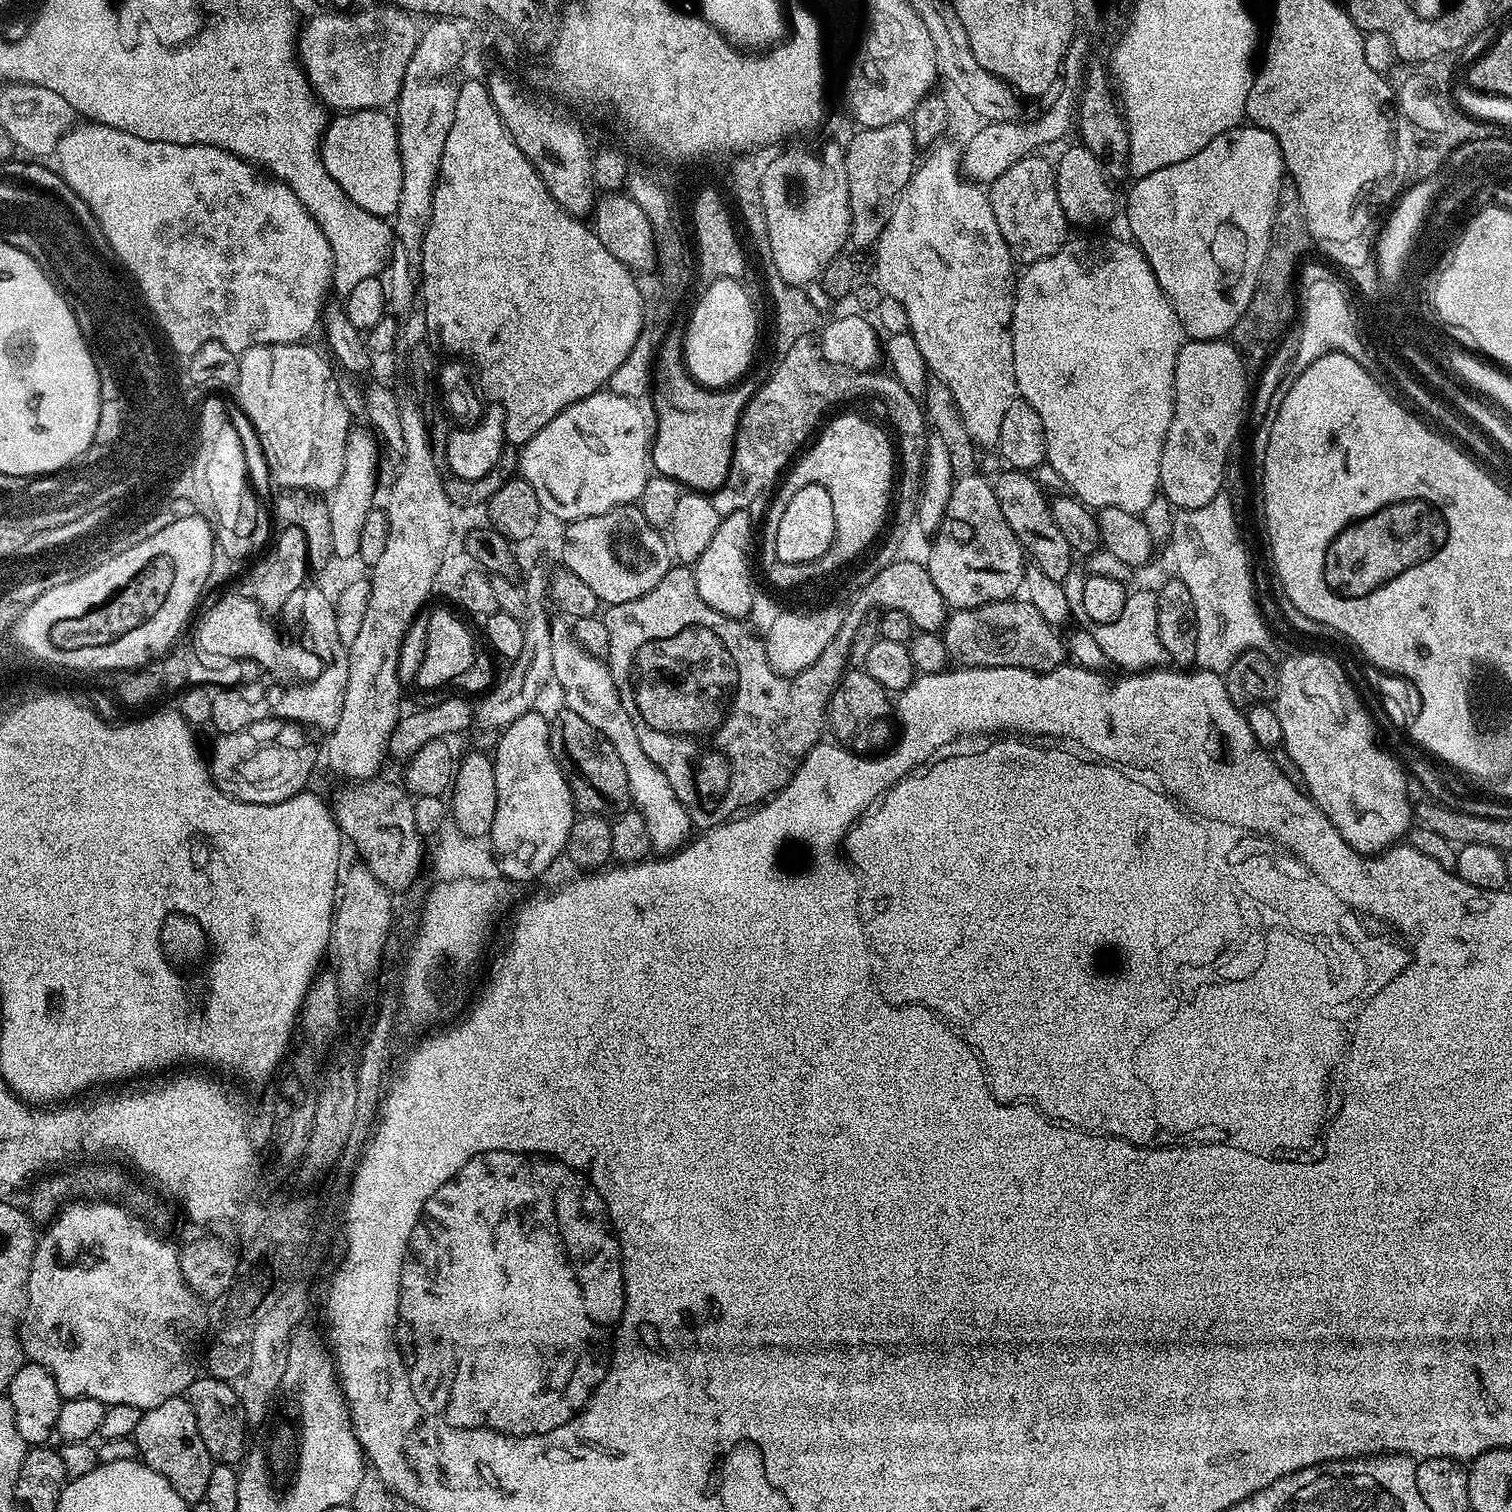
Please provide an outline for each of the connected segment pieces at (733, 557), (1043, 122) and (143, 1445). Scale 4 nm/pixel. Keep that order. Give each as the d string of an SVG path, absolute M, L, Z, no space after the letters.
M735 512L721 519L718 531L710 546L706 546L702 558L694 565L696 589L710 610L728 616L731 620L748 618L756 592L752 589L752 568L748 565L748 555L752 552L752 520L748 512Z
M1074 91L1064 92L1052 104L1049 112L1041 114L1037 120L1028 120L1025 124L1020 124L1019 119L998 121L996 123L981 123L981 128L972 136L972 141L962 152L962 171L969 180L981 185L991 186L993 182L1014 162L1022 158L1033 155L1037 150L1044 150L1047 144L1056 144L1068 131L1072 132L1077 123L1077 103L1078 96Z
M175 1396L162 1402L162 1406L143 1409L134 1439L142 1463L162 1474L189 1506L204 1499L214 1461L210 1450L206 1450L206 1442L202 1442L191 1400Z

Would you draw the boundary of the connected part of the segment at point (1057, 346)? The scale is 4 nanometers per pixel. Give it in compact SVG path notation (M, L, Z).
M1112 236L1106 237L1105 240L1072 238L1061 246L1060 252L1027 265L1019 273L1016 281L1016 301L1012 311L1014 378L1019 399L1030 402L1038 418L1042 418L1046 434L1046 464L1060 475L1061 482L1068 487L1065 489L1093 510L1118 506L1118 510L1143 514L1158 499L1162 446L1166 442L1166 434L1170 430L1174 414L1174 366L1170 366L1170 356L1162 356L1162 340L1176 340L1183 344L1186 337L1184 327L1178 322L1178 314L1174 314L1174 306L1166 298L1162 286L1158 286L1158 278L1154 278L1146 258L1135 243L1125 240L1115 240Z

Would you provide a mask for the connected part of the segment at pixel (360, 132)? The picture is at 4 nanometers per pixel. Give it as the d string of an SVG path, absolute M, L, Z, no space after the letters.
M363 108L357 112L340 112L328 121L320 142L320 161L326 166L330 178L338 182L341 190L362 210L375 216L392 218L402 198L403 166L399 150L397 121L387 111L378 108Z

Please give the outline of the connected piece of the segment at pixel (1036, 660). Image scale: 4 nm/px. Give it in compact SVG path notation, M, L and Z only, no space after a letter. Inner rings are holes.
M1013 598L1002 602L990 602L986 606L977 608L957 608L944 621L942 637L948 651L947 659L953 665L965 668L997 668L998 666L1014 666L1015 668L1029 668L1032 672L1052 672L1065 663L1064 644L1060 641L1057 629L1027 598Z

